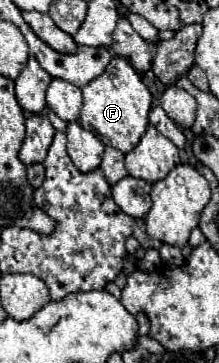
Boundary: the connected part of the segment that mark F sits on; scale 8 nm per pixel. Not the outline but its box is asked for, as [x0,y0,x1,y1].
[79,56,151,154]

